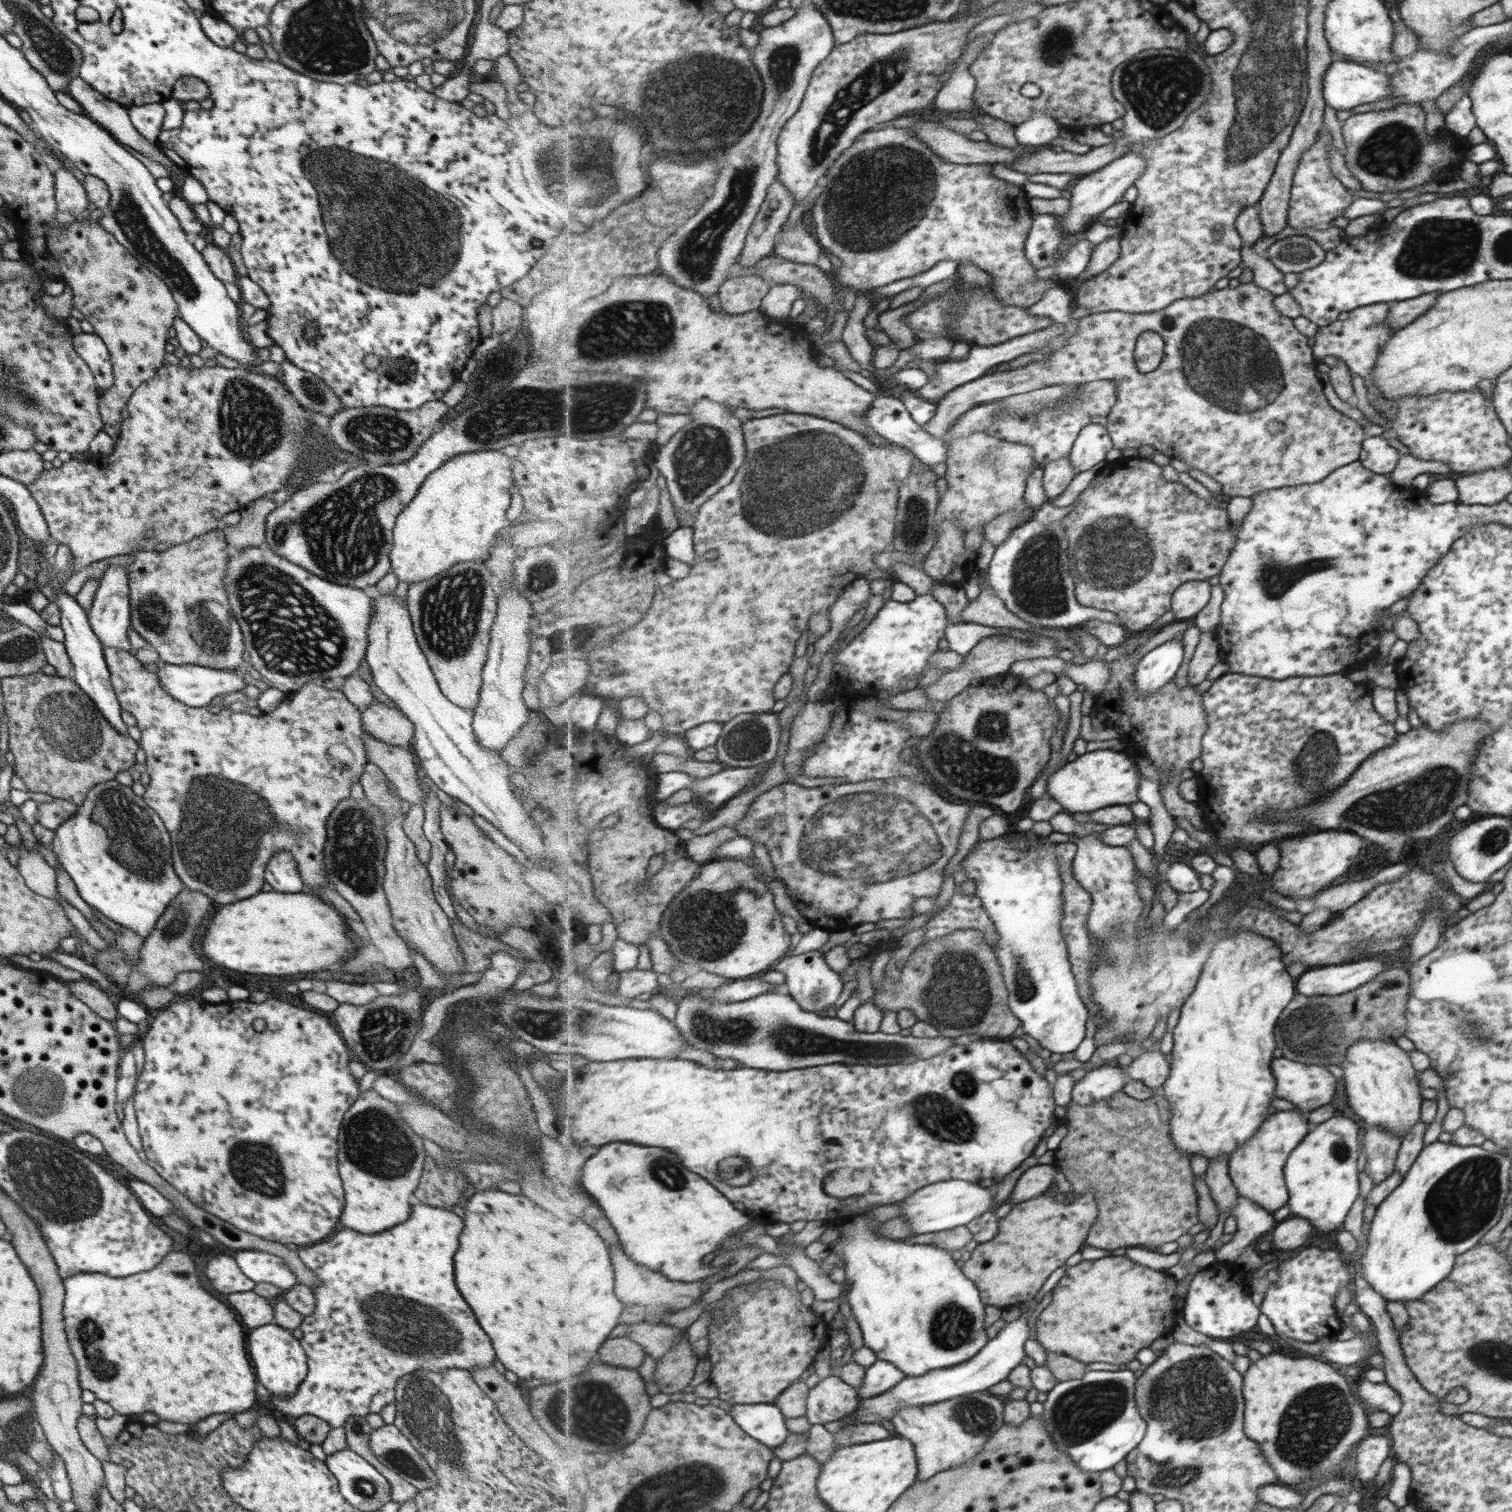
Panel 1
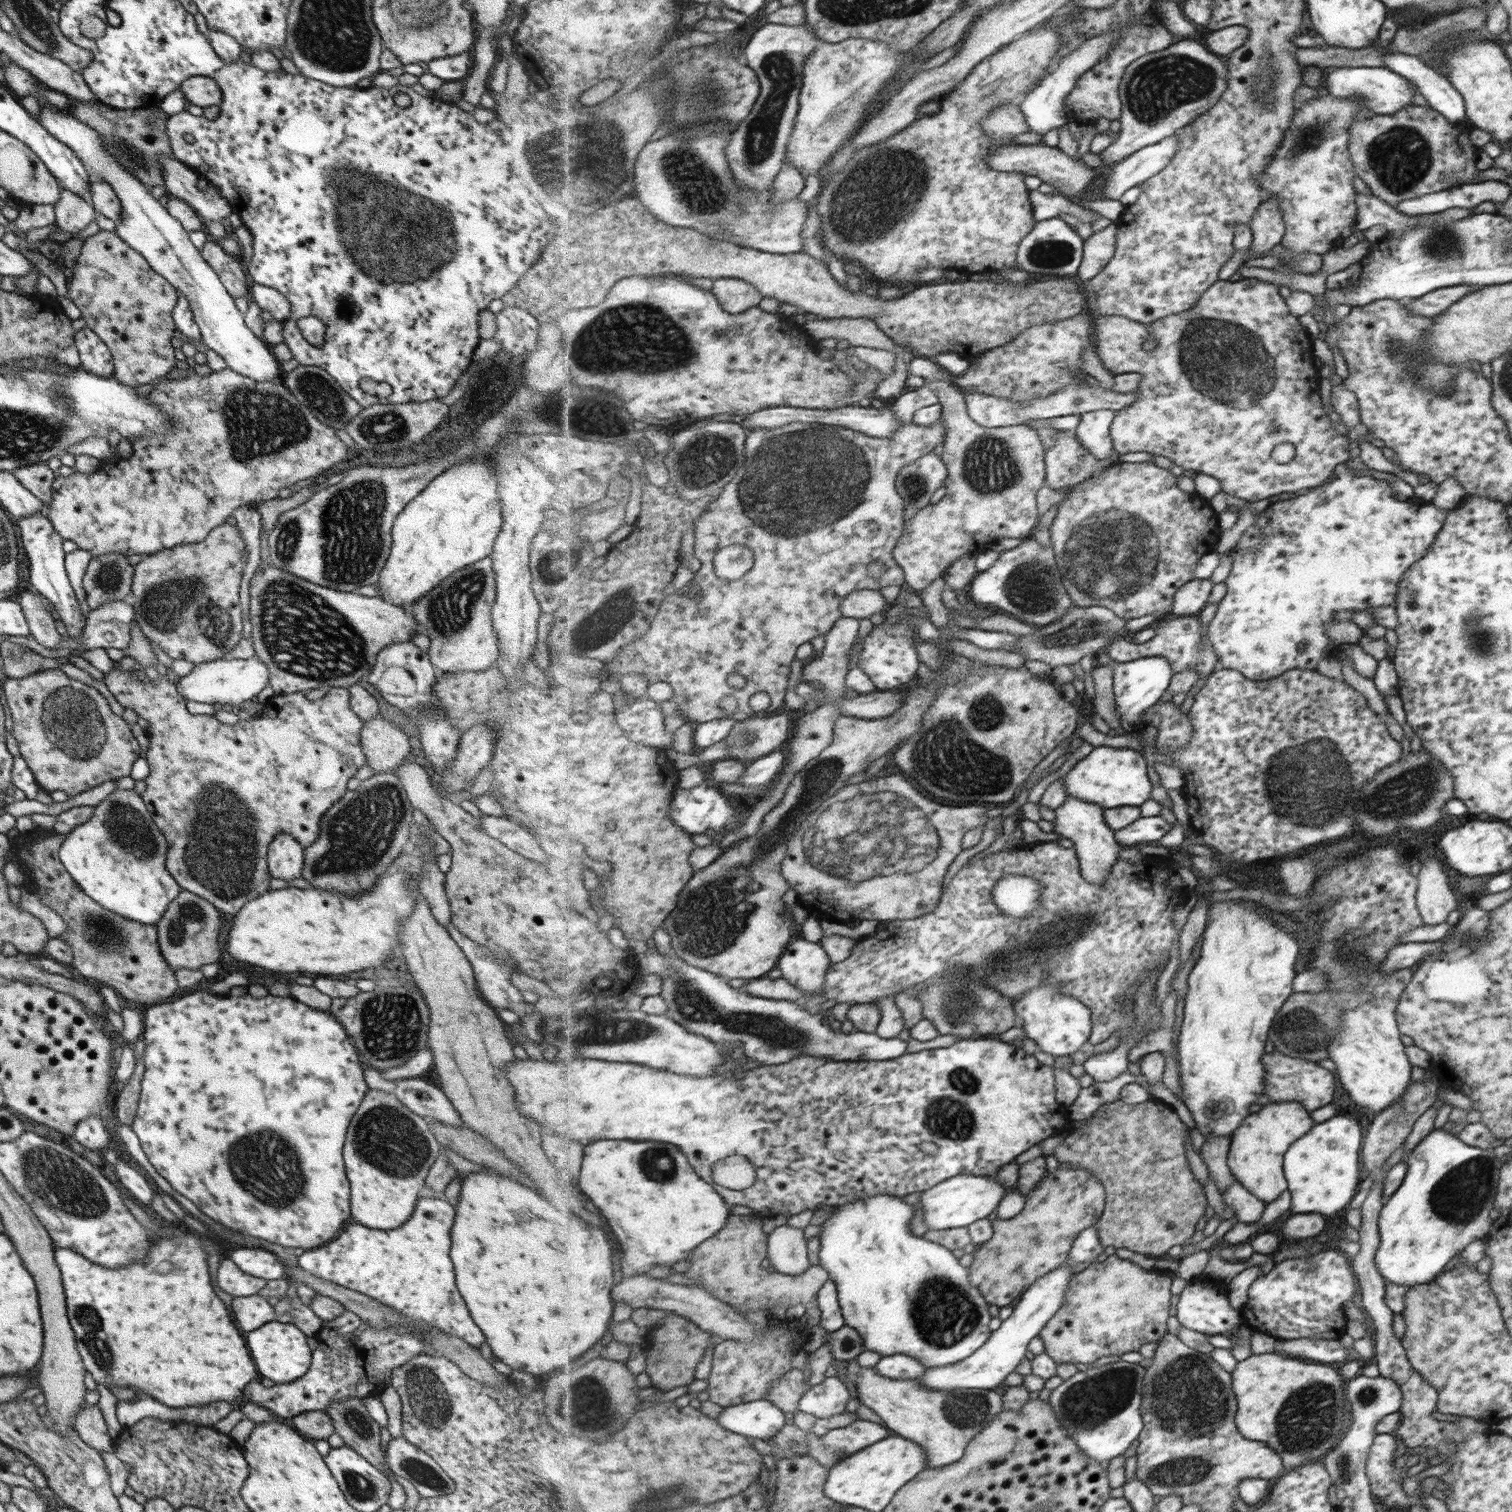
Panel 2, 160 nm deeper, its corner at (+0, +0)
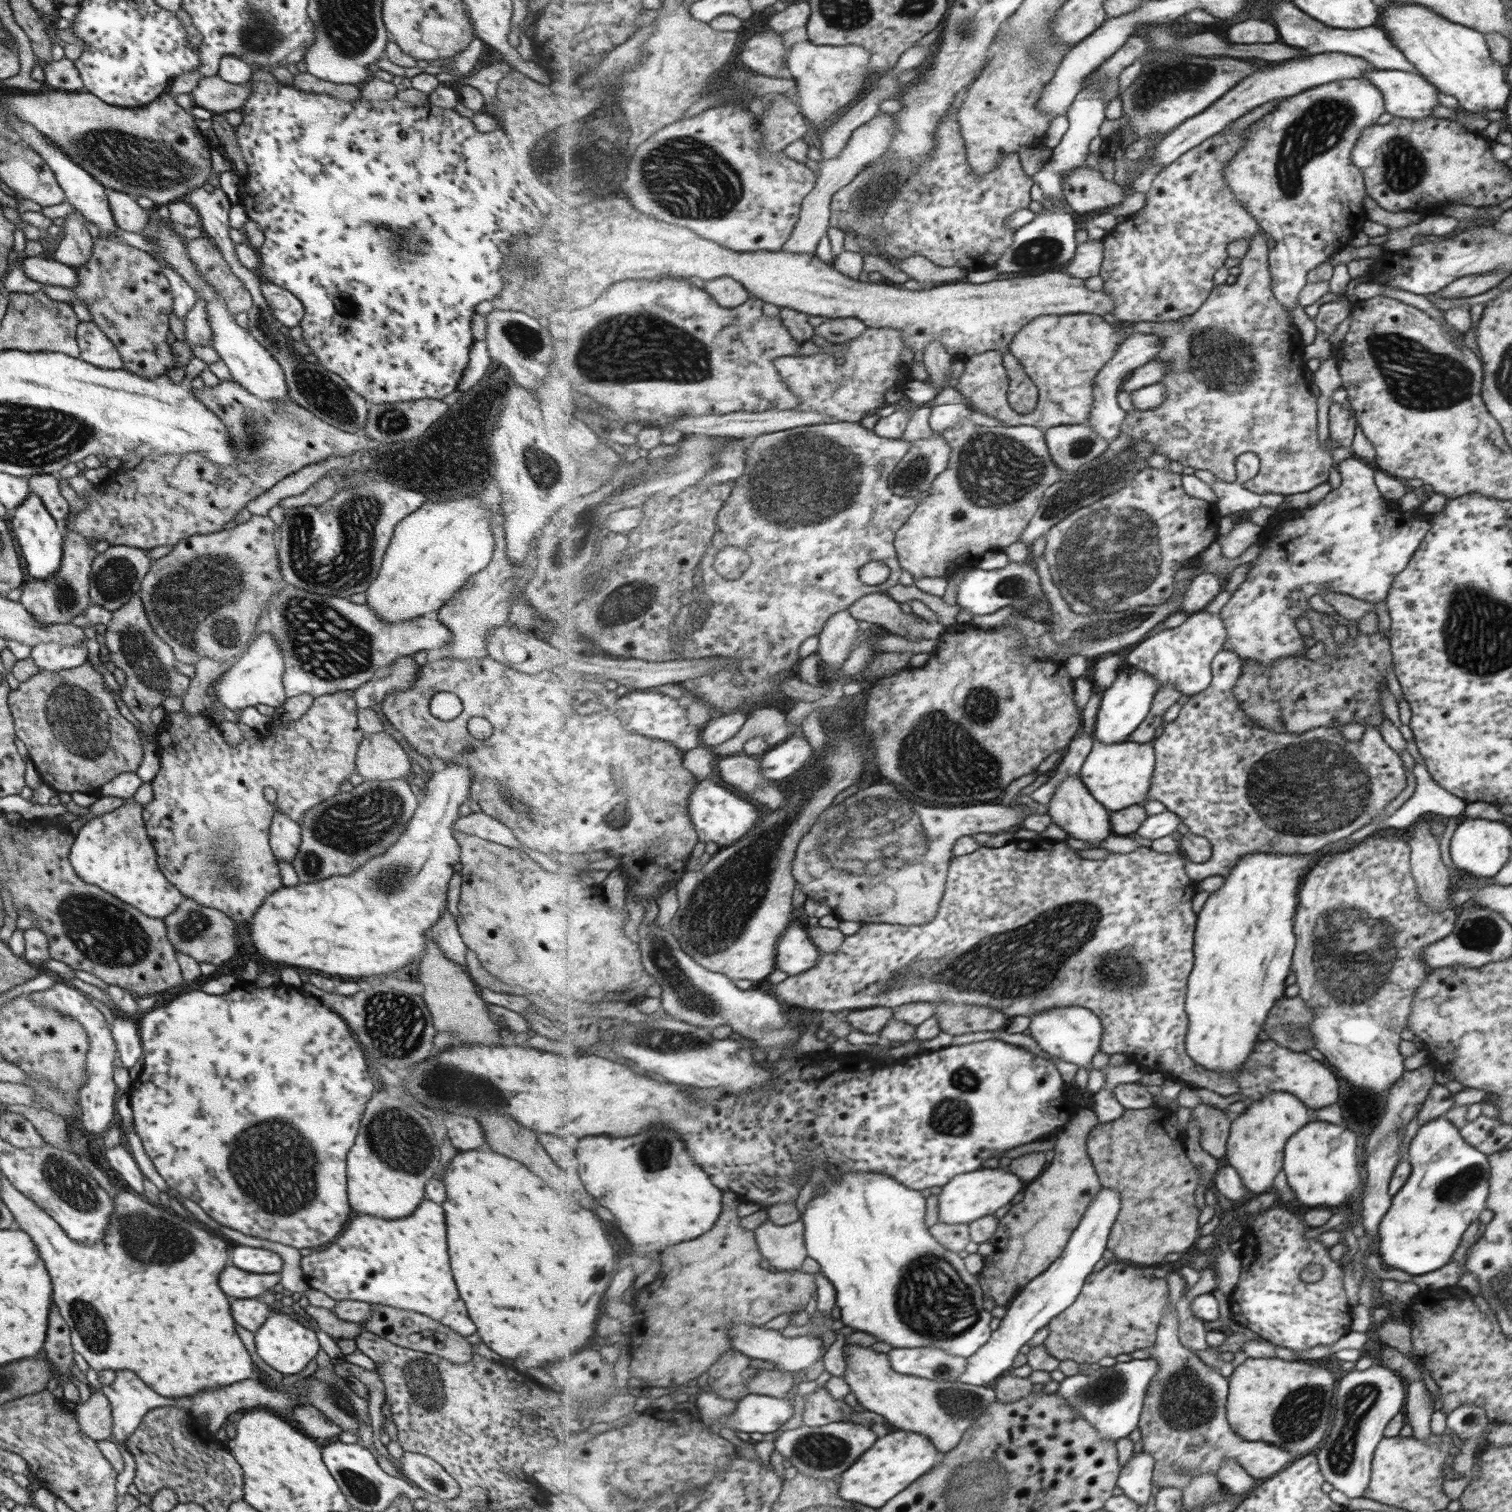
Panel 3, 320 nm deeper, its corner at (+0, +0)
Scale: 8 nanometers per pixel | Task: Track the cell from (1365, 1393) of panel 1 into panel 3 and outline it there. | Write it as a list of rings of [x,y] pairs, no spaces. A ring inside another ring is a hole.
[[[1382,1364],[1350,1372],[1340,1380],[1340,1392],[1336,1394],[1336,1422],[1316,1456],[1327,1481],[1348,1498],[1364,1497],[1371,1479],[1371,1462],[1376,1447],[1385,1437],[1386,1425],[1404,1410],[1404,1398],[1402,1378]]]

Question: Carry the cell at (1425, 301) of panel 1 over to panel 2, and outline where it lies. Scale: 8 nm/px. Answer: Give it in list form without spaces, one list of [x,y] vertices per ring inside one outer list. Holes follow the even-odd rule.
[[[1452,286],[1439,289],[1424,297],[1403,301],[1405,307],[1417,315],[1436,317],[1467,294],[1478,291],[1478,286]]]

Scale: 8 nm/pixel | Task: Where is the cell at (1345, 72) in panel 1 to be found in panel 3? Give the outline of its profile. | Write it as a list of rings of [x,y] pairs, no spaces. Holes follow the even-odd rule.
[[[1372,68],[1364,76],[1384,94],[1386,112],[1394,117],[1419,120],[1440,105],[1439,89],[1418,73]]]

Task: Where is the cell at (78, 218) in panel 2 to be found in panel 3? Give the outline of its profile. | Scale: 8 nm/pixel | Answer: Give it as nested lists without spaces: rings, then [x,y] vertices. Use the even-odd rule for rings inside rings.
[[[73,209],[72,213],[64,217],[65,223],[62,226],[62,241],[58,250],[54,254],[54,261],[61,264],[78,268],[86,263],[92,255],[94,241],[88,232],[84,219],[77,210]]]

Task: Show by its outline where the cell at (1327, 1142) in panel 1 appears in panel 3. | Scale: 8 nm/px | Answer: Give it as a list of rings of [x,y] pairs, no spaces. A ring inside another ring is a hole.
[[[1326,1120],[1312,1121],[1292,1142],[1288,1143],[1288,1158],[1284,1158],[1284,1172],[1290,1189],[1304,1206],[1330,1208],[1342,1204],[1358,1188],[1358,1158],[1356,1158],[1356,1134],[1339,1124],[1328,1124]]]

